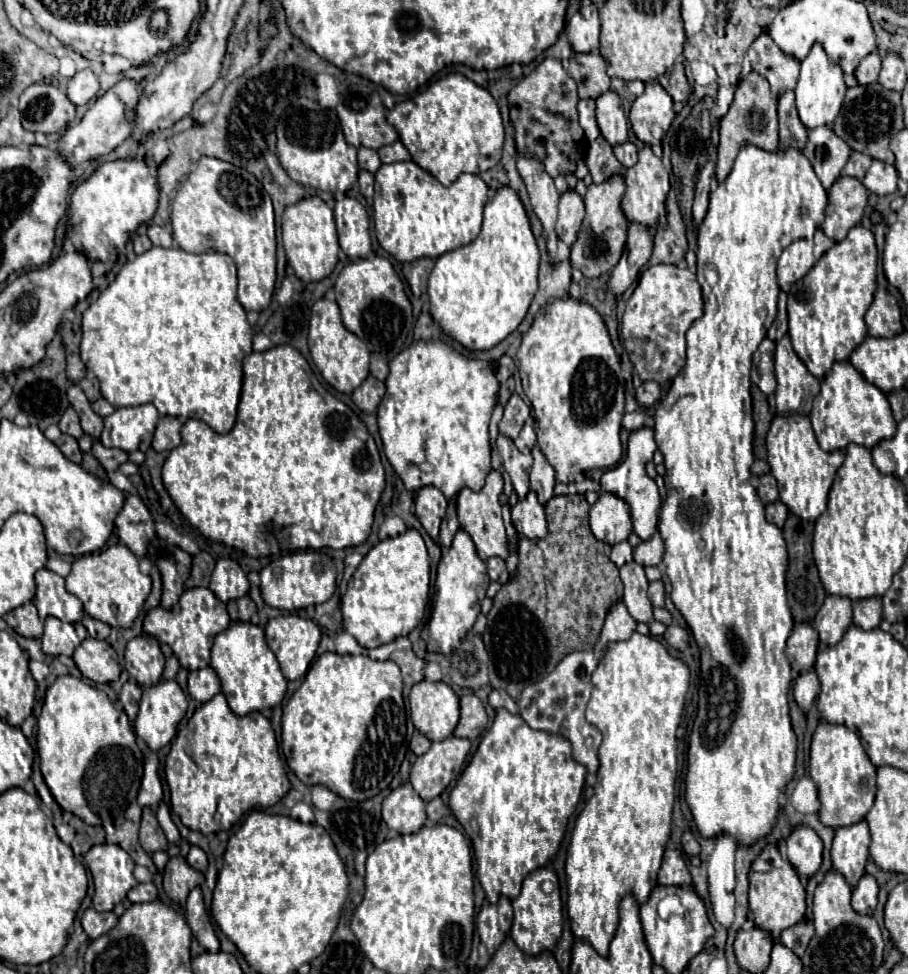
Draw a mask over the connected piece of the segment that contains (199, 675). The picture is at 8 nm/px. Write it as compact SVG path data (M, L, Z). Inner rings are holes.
M206 666L202 670L194 670L188 676L188 692L198 702L208 702L212 696L220 692L220 680L214 668Z

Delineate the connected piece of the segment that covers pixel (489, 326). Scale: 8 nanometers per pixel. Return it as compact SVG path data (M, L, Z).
M502 186L486 202L482 232L470 244L442 254L428 280L430 314L468 350L490 350L518 328L538 288L540 250L516 190Z

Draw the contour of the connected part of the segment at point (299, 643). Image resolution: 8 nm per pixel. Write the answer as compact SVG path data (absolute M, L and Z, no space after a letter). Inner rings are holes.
M298 614L278 616L266 624L266 642L288 680L304 678L320 644L320 628Z

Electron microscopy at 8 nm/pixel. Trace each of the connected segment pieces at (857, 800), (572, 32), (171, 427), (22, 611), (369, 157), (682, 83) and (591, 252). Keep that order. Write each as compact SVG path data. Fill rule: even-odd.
M822 720L812 736L808 770L818 786L818 798L822 804L818 814L822 824L838 828L864 820L876 796L876 766L870 762L856 732L842 724L828 724Z
M584 2L568 22L568 40L574 52L594 52L598 48L600 18L592 2Z
M162 416L158 420L158 426L156 426L156 432L154 432L152 448L156 452L174 450L180 444L180 428L182 428L182 420L180 418Z
M32 602L24 604L24 606L18 606L16 610L8 612L4 616L4 620L8 622L8 626L24 636L24 638L40 638L42 632L44 632L44 622L40 620L38 612L36 612L36 606Z
M358 148L358 166L362 170L368 170L368 172L376 172L380 168L380 158L378 158L378 152L376 150L370 150L370 148Z
M680 56L672 74L670 74L670 84L668 84L668 94L672 96L672 100L678 104L678 102L686 102L686 98L690 96L690 84L686 80L686 74L684 74L684 58Z
M614 174L602 184L588 186L588 192L584 196L586 218L582 222L576 242L570 246L570 264L572 268L578 268L586 278L598 278L610 272L620 260L620 254L626 246L626 230L628 230L628 218L622 210L624 190L626 190L626 182L622 174Z

